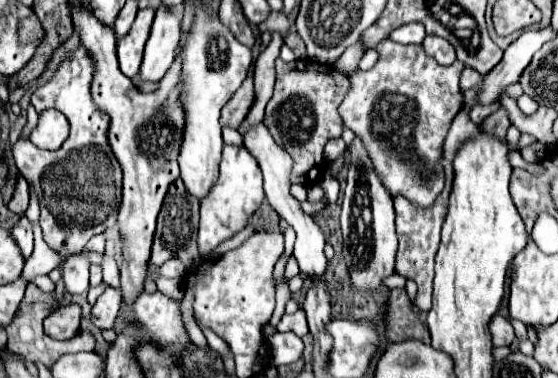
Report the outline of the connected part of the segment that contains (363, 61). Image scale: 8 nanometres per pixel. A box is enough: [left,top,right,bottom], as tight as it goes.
[358,49,378,70]

